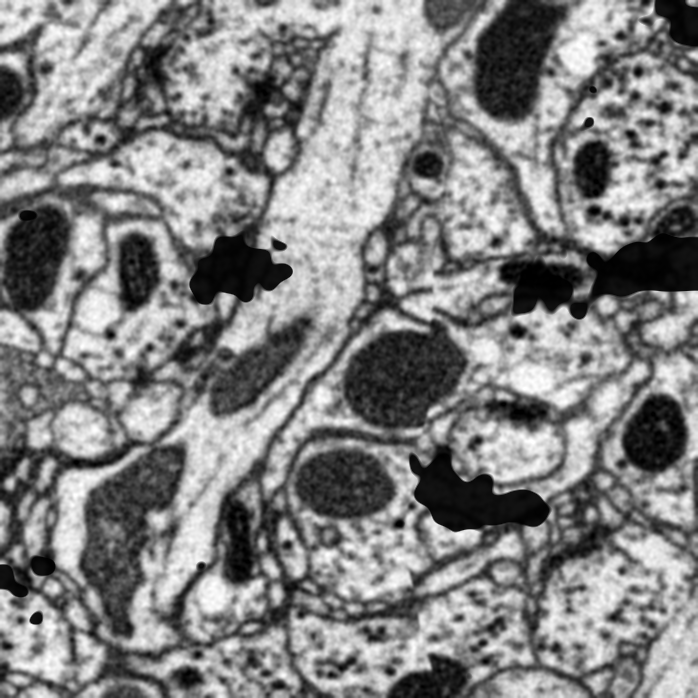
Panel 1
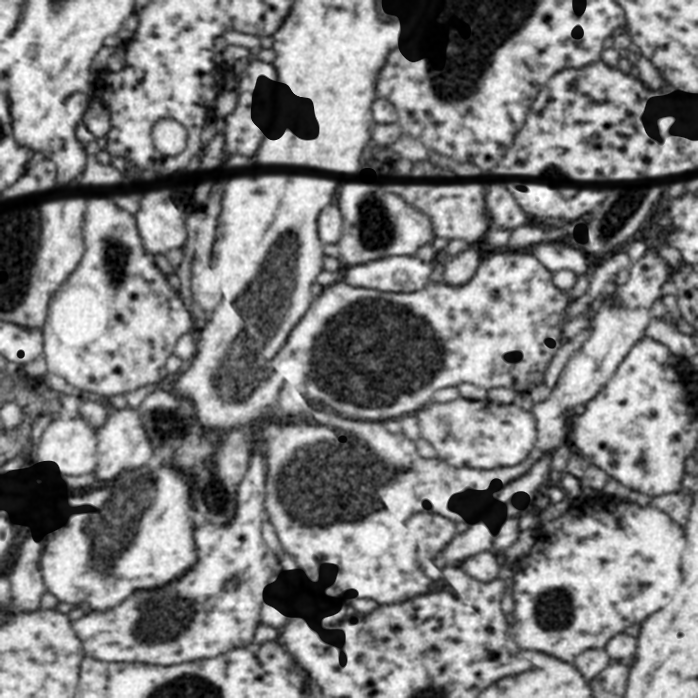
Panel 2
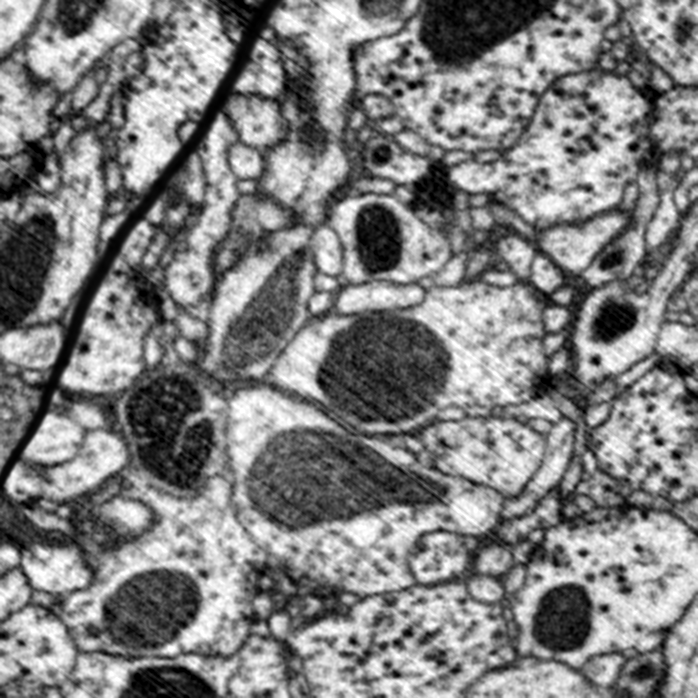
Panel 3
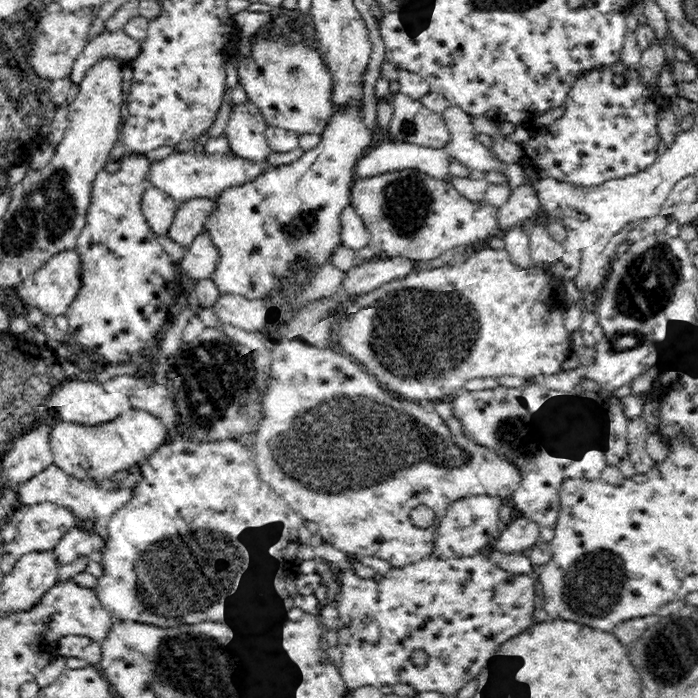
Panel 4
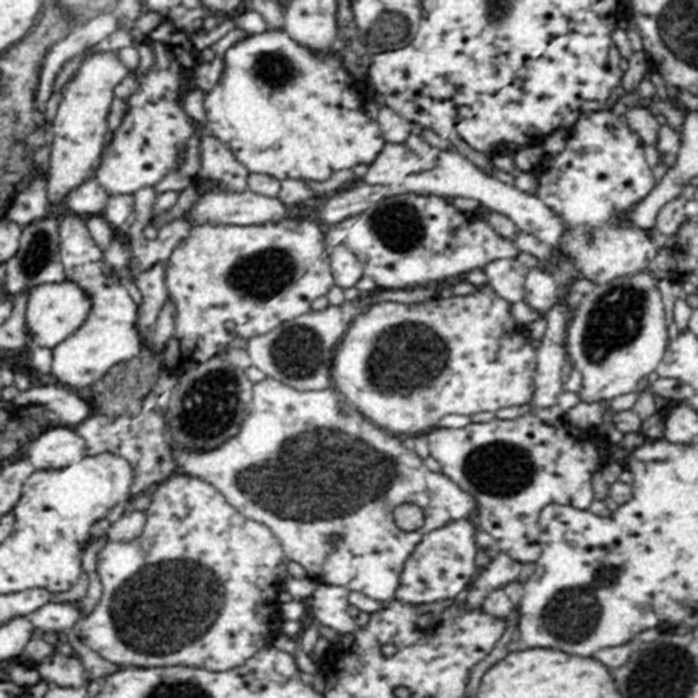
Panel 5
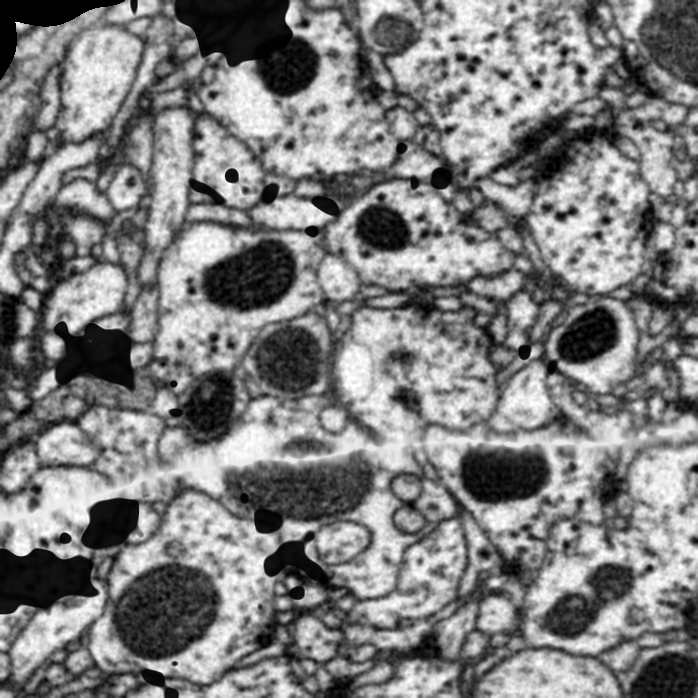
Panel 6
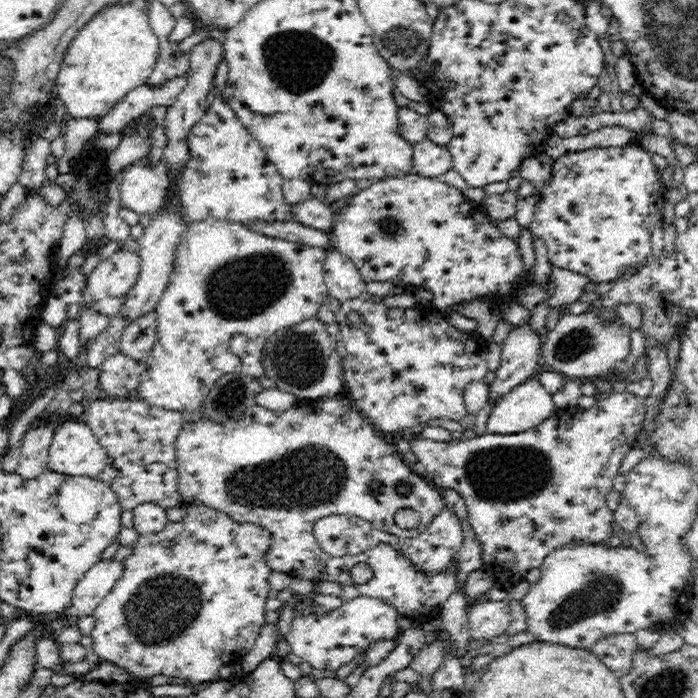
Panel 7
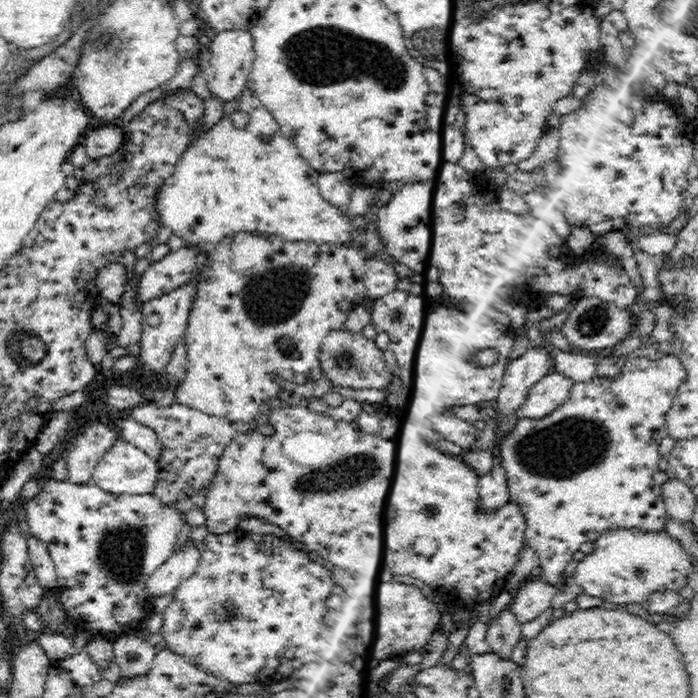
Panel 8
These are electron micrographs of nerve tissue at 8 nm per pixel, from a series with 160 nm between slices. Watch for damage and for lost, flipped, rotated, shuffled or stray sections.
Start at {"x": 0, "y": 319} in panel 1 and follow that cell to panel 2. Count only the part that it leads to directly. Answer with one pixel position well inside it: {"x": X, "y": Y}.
{"x": 18, "y": 345}

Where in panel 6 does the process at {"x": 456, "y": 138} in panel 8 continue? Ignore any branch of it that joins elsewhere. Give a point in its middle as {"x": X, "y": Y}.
{"x": 414, "y": 164}

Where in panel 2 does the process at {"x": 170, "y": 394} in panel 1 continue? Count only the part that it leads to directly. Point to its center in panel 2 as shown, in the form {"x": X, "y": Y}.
{"x": 123, "y": 443}

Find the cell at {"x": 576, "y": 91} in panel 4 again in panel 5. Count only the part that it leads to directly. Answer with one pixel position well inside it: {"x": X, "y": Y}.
{"x": 602, "y": 176}

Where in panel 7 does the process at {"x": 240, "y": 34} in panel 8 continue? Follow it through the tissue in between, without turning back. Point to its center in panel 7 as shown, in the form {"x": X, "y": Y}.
{"x": 189, "y": 108}

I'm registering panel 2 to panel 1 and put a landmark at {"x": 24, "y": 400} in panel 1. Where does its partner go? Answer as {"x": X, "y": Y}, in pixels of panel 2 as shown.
{"x": 6, "y": 416}

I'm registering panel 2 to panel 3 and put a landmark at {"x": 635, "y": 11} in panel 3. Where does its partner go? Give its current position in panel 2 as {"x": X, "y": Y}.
{"x": 634, "y": 15}

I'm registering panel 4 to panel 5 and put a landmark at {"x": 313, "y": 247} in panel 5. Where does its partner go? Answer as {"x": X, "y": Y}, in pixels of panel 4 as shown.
{"x": 337, "y": 206}

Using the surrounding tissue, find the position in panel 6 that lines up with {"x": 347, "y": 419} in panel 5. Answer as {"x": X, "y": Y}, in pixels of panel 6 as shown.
{"x": 334, "y": 426}

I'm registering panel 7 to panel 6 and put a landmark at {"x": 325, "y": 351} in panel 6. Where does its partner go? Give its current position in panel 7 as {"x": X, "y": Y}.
{"x": 331, "y": 350}

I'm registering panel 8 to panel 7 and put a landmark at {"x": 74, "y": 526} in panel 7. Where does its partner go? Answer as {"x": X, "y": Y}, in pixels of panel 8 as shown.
{"x": 125, "y": 537}

